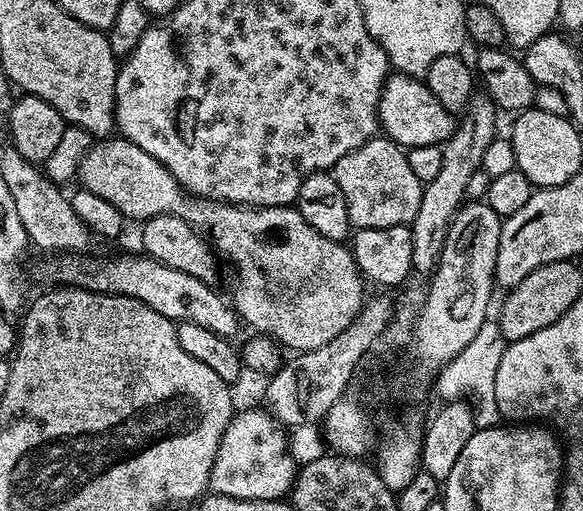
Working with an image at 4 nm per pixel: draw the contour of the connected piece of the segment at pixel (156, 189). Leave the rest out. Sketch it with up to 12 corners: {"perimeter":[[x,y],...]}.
{"perimeter":[[123,136],[78,175],[125,220],[173,214],[232,265],[245,327],[322,348],[364,307],[351,249],[295,205],[188,193]]}

